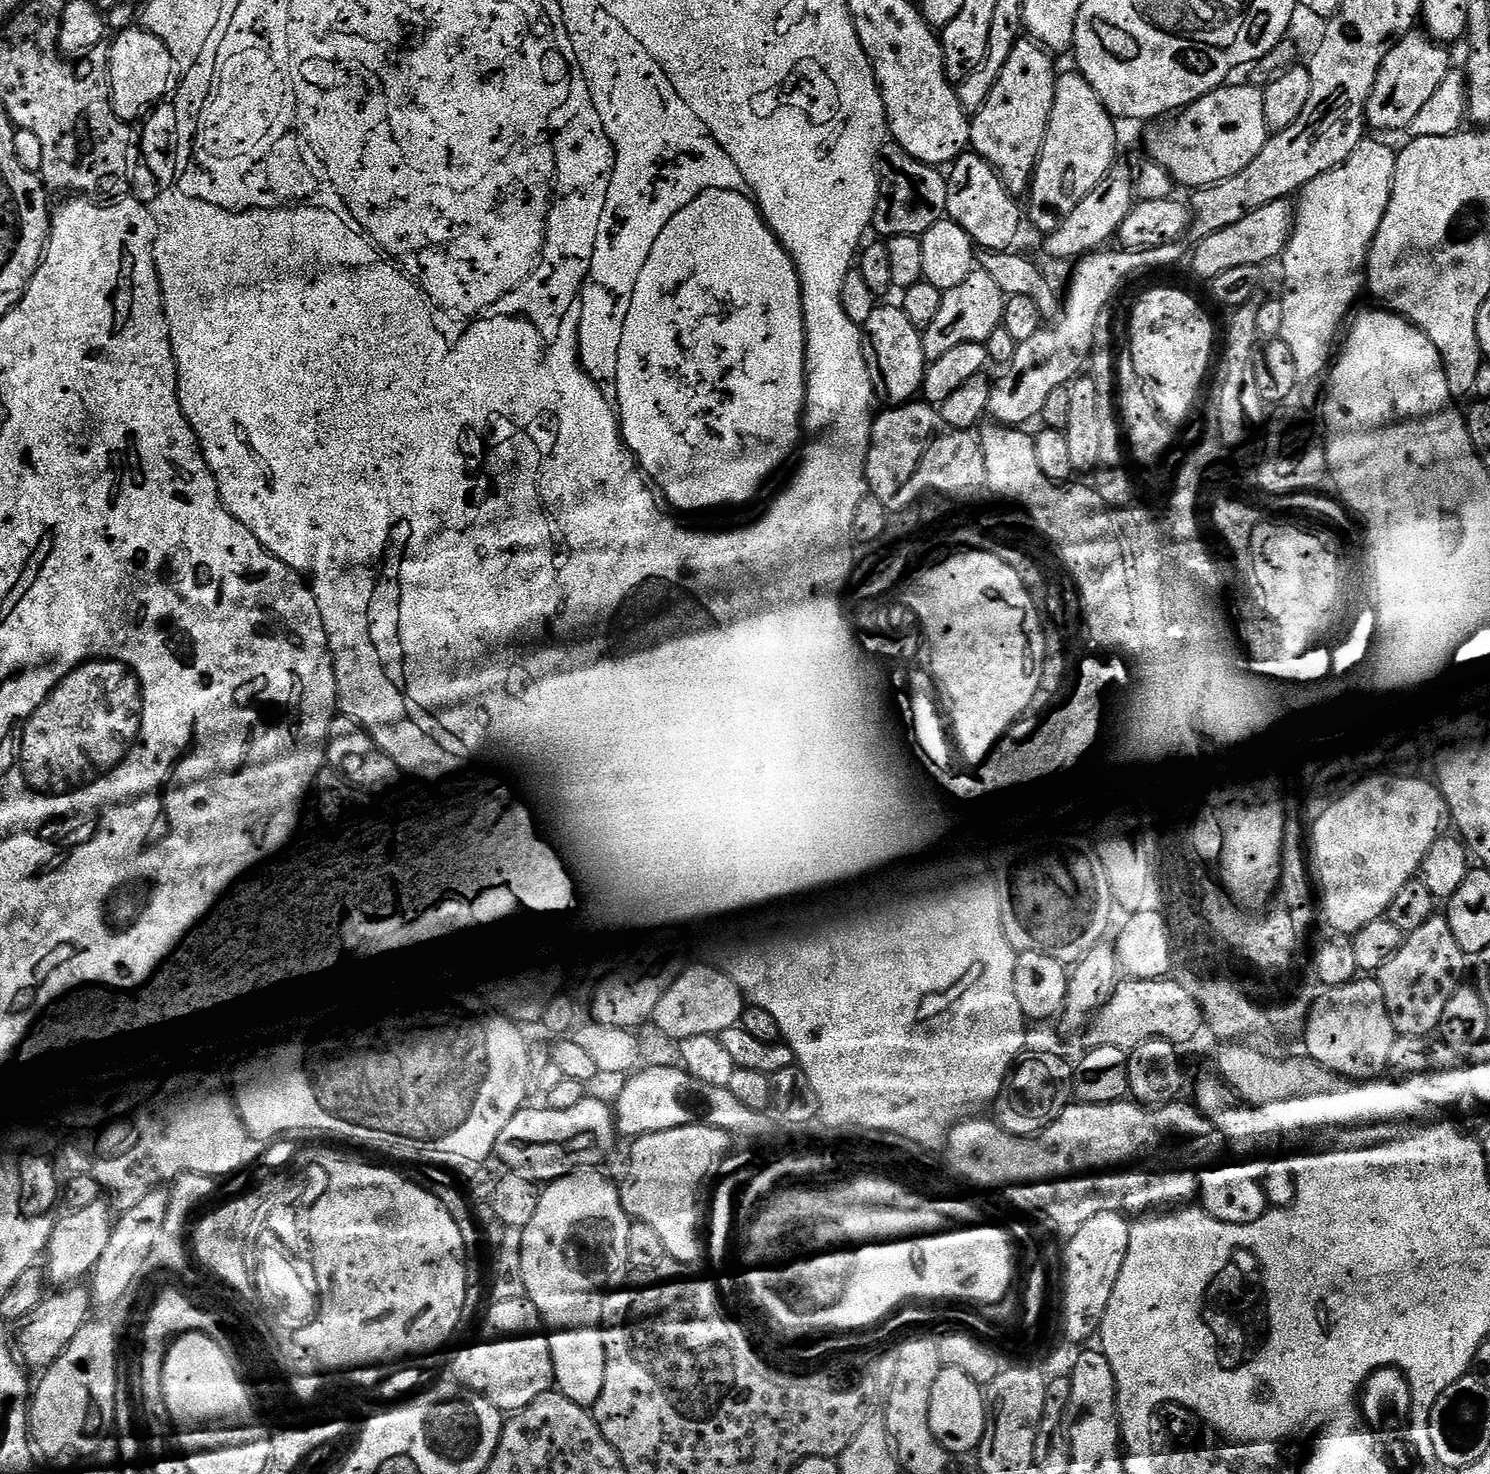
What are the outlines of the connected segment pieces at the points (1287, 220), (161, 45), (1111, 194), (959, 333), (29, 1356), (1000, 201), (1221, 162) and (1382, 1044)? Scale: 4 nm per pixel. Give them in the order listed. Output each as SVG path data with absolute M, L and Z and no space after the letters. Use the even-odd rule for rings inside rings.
M1287 199L1275 200L1254 209L1253 212L1247 212L1238 222L1203 237L1205 240L1197 246L1196 253L1192 256L1192 268L1198 275L1211 278L1234 266L1260 266L1263 265L1263 260L1275 261L1288 244L1293 219L1294 208Z
M131 26L119 31L108 51L108 78L112 92L112 109L118 118L135 123L154 106L168 90L175 56L164 42L142 26Z
M1117 162L1104 175L1102 182L1098 182L1098 186L1094 186L1094 190L1090 190L1090 194L1086 194L1086 198L1082 198L1078 206L1074 206L1071 212L1045 235L1048 236L1044 240L1045 250L1052 256L1079 258L1089 252L1103 249L1107 245L1104 243L1111 236L1113 239L1117 235L1122 218L1132 208L1133 203L1132 171L1127 163Z
M974 270L962 282L947 289L934 320L922 332L925 361L942 358L942 354L946 354L946 350L955 344L988 341L991 331L1003 323L1005 299L1006 293L998 286L998 282L994 282L990 274L979 270Z
M69 1286L55 1291L54 1294L45 1295L42 1303L15 1325L14 1352L25 1369L43 1370L51 1366L62 1354L62 1350L66 1350L70 1342L74 1342L74 1334L78 1334L78 1330L82 1330L82 1326L89 1323L93 1315L91 1312L94 1301L87 1287Z
M965 150L952 161L946 172L947 219L953 220L972 240L973 245L989 252L1002 252L1013 247L1020 232L1022 208L1017 197L1008 191L1000 176L976 152Z
M1231 84L1197 96L1175 117L1177 120L1173 124L1152 128L1145 134L1143 147L1148 156L1162 165L1177 185L1185 184L1188 190L1195 190L1216 184L1222 178L1230 178L1230 174L1238 174L1238 170L1246 167L1268 141L1270 129L1264 113L1263 91L1252 84Z
M1357 978L1337 988L1324 988L1321 993L1313 999L1312 1013L1308 1016L1308 1025L1304 1027L1302 1048L1308 1051L1305 1052L1307 1059L1320 1064L1335 1076L1353 1082L1372 1082L1383 1077L1380 1075L1389 1071L1390 1050L1394 1050L1397 1034L1386 1010L1386 998L1382 998L1382 986L1375 978Z

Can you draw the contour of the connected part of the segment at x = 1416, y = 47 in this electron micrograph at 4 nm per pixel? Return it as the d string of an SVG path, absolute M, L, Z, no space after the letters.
M1409 30L1403 33L1380 59L1374 84L1367 102L1364 103L1364 115L1371 127L1373 124L1376 128L1407 129L1414 114L1418 114L1418 110L1430 100L1434 90L1441 85L1442 78L1450 70L1448 48L1423 31L1416 31Z

